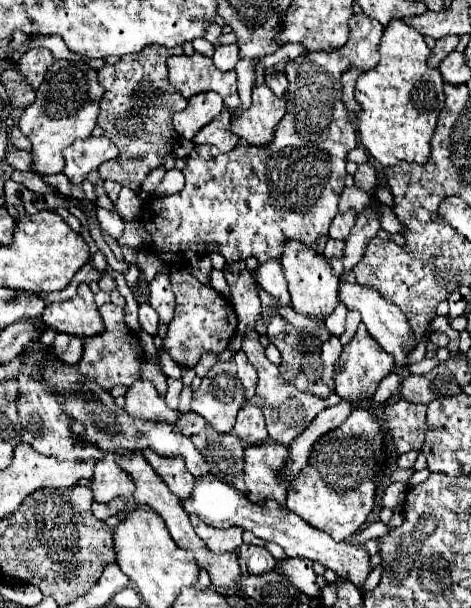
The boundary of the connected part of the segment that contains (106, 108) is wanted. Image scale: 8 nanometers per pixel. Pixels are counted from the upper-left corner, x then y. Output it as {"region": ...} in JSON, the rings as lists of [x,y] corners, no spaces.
{"region":[[[144,47],[136,55],[124,55],[114,65],[104,65],[98,71],[98,79],[104,87],[104,97],[100,101],[98,125],[104,129],[104,135],[116,143],[120,155],[114,161],[108,161],[100,171],[102,179],[118,181],[122,187],[134,191],[140,189],[144,177],[166,163],[166,157],[172,153],[178,139],[172,127],[172,113],[186,107],[186,99],[170,85],[168,81],[168,57],[178,55],[182,49],[166,47]]]}

